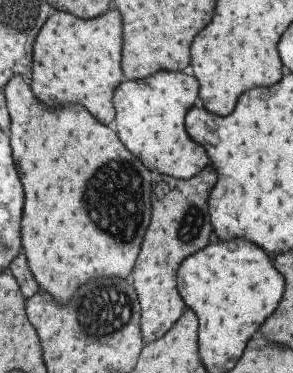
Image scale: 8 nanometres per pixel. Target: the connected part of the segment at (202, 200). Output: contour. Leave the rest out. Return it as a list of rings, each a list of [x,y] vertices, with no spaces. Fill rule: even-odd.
[[[204,166],[190,179],[152,174],[150,226],[146,228],[140,254],[132,270],[132,287],[140,306],[140,336],[146,342],[154,342],[164,336],[186,308],[175,286],[176,272],[184,258],[208,244],[210,222],[206,202],[214,182],[216,174],[210,166]]]

